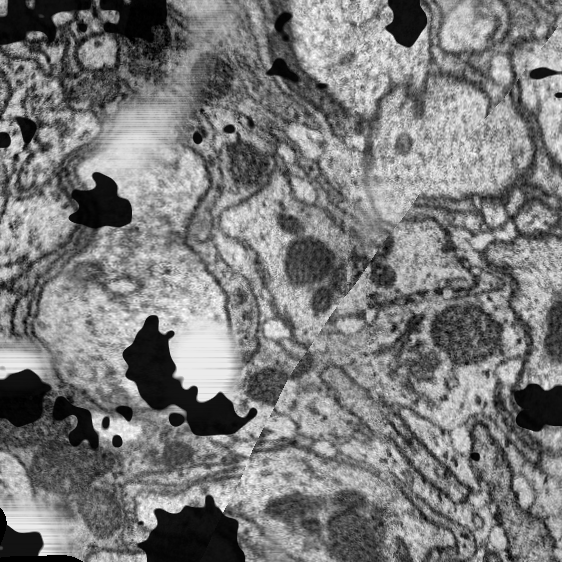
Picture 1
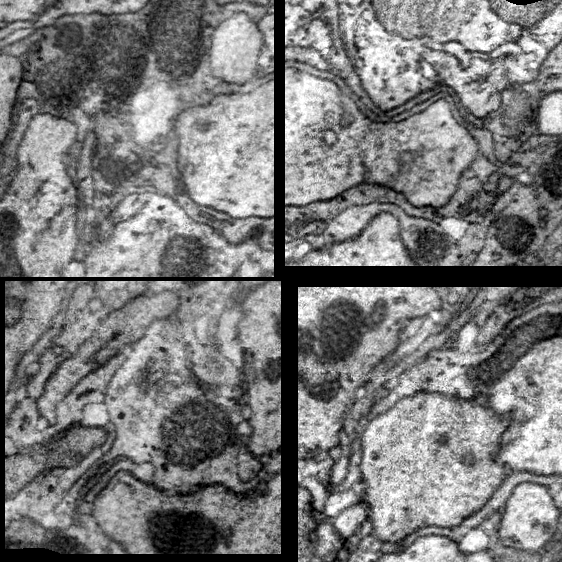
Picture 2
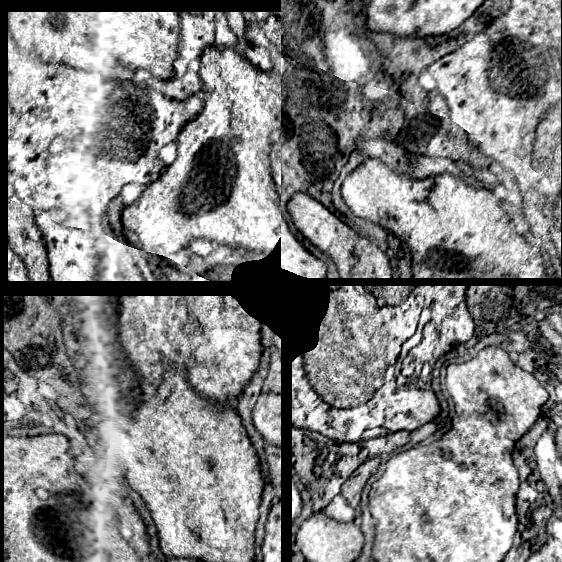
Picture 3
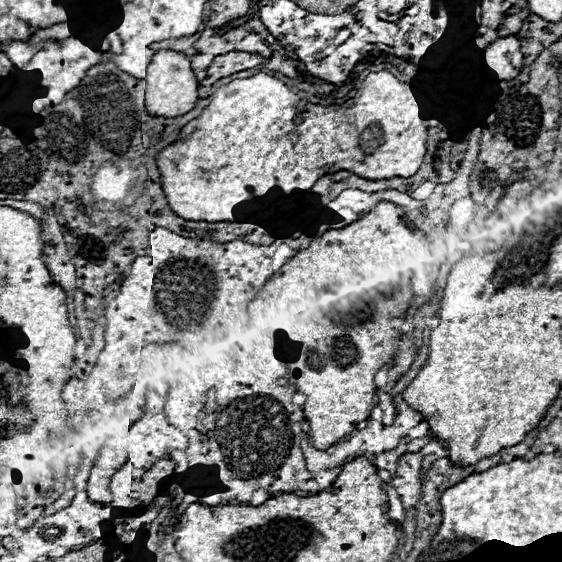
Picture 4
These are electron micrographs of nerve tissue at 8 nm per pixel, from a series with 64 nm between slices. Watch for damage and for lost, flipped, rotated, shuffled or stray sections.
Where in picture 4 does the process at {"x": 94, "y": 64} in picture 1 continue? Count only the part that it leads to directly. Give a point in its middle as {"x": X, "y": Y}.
{"x": 502, "y": 60}

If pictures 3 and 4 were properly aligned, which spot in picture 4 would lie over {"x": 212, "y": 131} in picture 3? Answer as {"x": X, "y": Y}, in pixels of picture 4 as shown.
{"x": 302, "y": 514}

